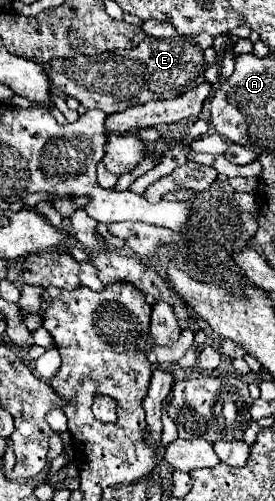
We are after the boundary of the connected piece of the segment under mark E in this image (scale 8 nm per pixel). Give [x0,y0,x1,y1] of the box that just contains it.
[41,37,207,115]

